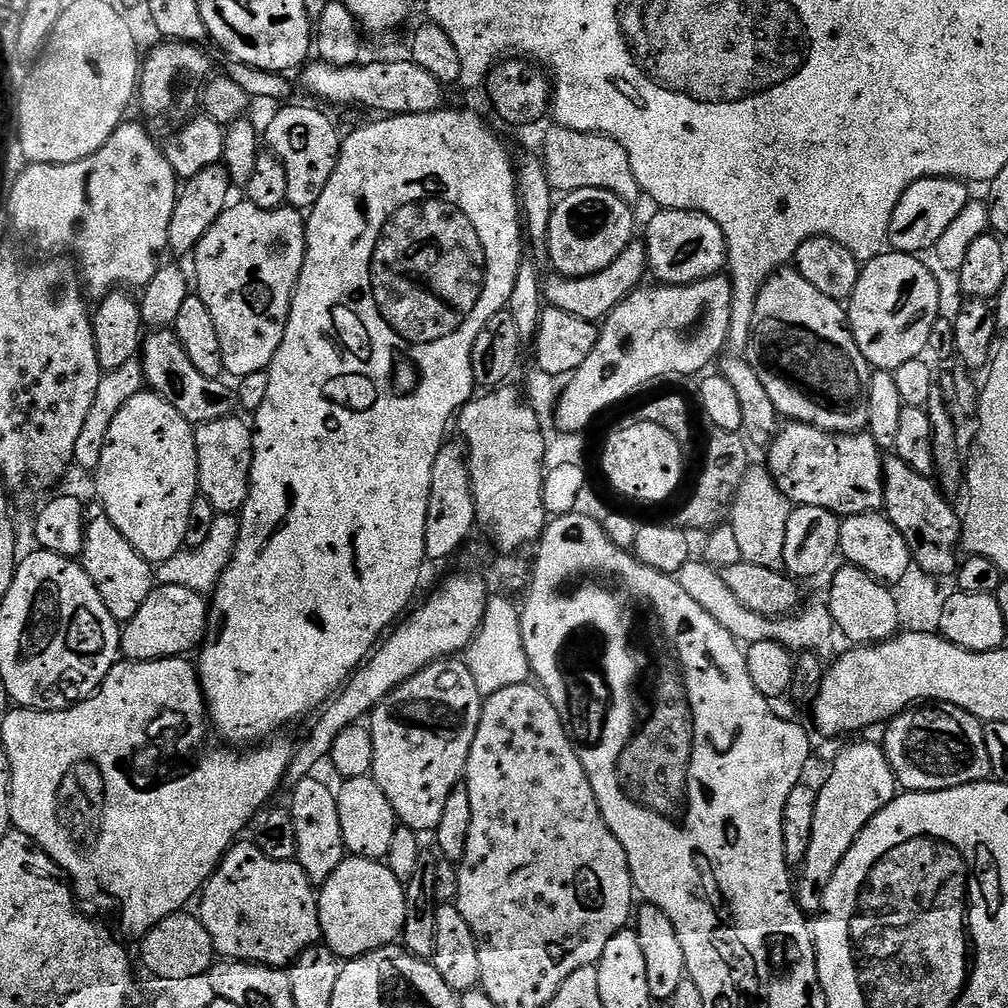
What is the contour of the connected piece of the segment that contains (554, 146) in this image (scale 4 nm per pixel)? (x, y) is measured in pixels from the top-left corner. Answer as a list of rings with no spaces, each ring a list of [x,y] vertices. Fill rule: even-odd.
[[[551,127],[544,132],[542,157],[553,193],[565,194],[597,188],[616,194],[631,206],[636,204],[636,199],[641,199],[642,193],[634,178],[630,158],[617,140],[601,136],[599,132],[579,132],[573,128]]]

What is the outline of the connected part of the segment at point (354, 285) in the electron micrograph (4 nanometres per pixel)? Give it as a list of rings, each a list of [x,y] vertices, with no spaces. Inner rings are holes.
[[[441,110],[439,112],[427,112],[426,114],[410,114],[409,116],[385,115],[383,118],[376,118],[373,124],[364,124],[361,128],[354,129],[349,136],[345,135],[340,146],[340,157],[334,166],[334,174],[330,174],[330,182],[326,182],[326,190],[322,190],[322,198],[318,198],[316,205],[307,213],[304,233],[306,234],[306,246],[308,249],[304,255],[304,265],[292,295],[292,305],[288,311],[288,321],[286,322],[286,334],[282,334],[282,346],[278,346],[278,354],[274,354],[272,364],[267,370],[270,387],[266,390],[266,398],[262,401],[260,409],[254,414],[256,424],[254,423],[252,434],[252,473],[248,479],[248,497],[244,507],[238,513],[240,532],[237,534],[232,558],[229,564],[226,565],[224,572],[221,573],[210,596],[210,616],[215,623],[216,620],[220,623],[220,629],[216,633],[214,633],[215,631],[211,633],[211,636],[213,635],[212,641],[210,641],[210,636],[210,639],[198,652],[200,654],[200,660],[198,659],[200,687],[204,689],[204,702],[208,705],[208,718],[215,735],[217,732],[224,739],[221,741],[227,742],[229,745],[259,745],[261,742],[283,733],[280,731],[287,724],[292,724],[295,720],[302,719],[307,712],[313,711],[312,713],[315,713],[321,706],[327,705],[339,693],[340,689],[348,683],[349,676],[372,655],[374,649],[381,643],[385,633],[409,611],[408,603],[416,596],[416,587],[420,584],[420,567],[426,564],[424,554],[424,547],[426,546],[426,510],[428,509],[428,499],[430,498],[430,478],[434,474],[434,458],[438,458],[441,448],[446,443],[444,431],[447,430],[448,423],[451,420],[453,423],[454,417],[469,400],[473,399],[474,393],[477,391],[478,385],[472,369],[474,342],[478,342],[478,334],[482,334],[486,322],[490,322],[490,318],[494,318],[494,314],[507,309],[511,291],[514,290],[515,278],[518,276],[522,263],[522,257],[520,257],[522,252],[520,246],[522,211],[520,199],[517,196],[516,170],[513,157],[510,152],[508,156],[503,142],[488,129],[488,124],[482,117],[475,116],[472,112],[448,111]]]

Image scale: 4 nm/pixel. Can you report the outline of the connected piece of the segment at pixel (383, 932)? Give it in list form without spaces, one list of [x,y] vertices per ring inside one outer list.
[[[349,855],[318,892],[323,943],[344,962],[395,945],[406,922],[404,889],[405,885],[394,878],[387,863]]]

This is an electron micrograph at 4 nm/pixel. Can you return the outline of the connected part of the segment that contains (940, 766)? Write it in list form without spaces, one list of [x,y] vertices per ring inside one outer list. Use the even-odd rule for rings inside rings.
[[[935,702],[913,706],[892,717],[884,730],[882,747],[896,775],[896,783],[904,792],[941,792],[978,784],[992,776],[984,724],[958,706]]]

